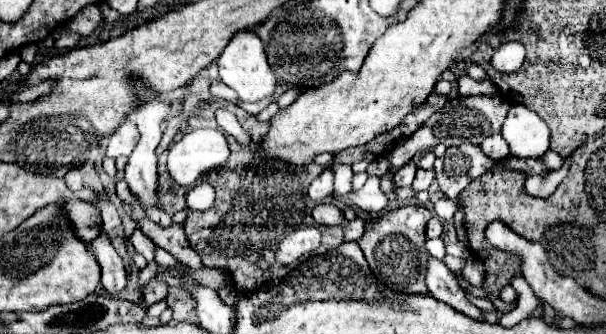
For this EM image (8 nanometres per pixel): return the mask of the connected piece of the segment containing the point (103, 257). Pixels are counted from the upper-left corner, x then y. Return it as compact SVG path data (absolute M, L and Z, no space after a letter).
M100 234L100 238L94 238L88 242L88 248L94 252L94 258L102 270L102 286L108 292L120 292L126 286L126 270L116 254L114 246L110 244L108 236Z

